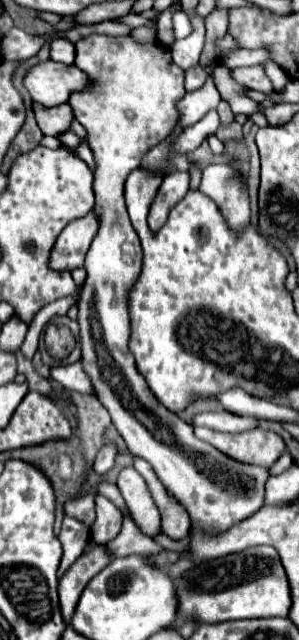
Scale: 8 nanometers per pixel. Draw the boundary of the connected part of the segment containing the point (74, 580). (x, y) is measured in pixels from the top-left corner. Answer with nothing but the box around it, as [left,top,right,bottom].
[59,545,111,623]

